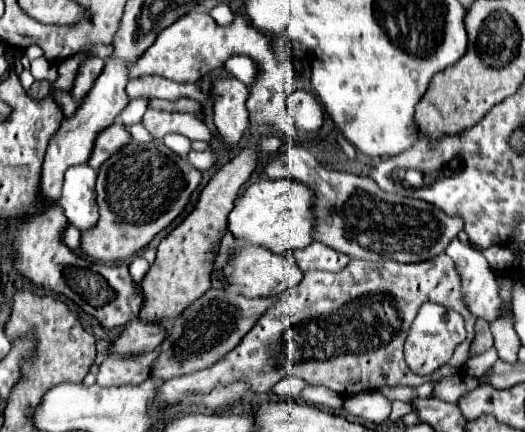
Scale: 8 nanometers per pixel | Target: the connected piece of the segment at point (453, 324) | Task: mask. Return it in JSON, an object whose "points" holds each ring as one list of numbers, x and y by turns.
{"points":[[426,302,420,307,420,311,412,323,410,335,406,339,406,345,404,345,406,363,414,373,430,375,450,361,454,349,464,339,466,339,466,329,464,329,464,319,460,313,456,313,448,307,442,307,438,303]]}

